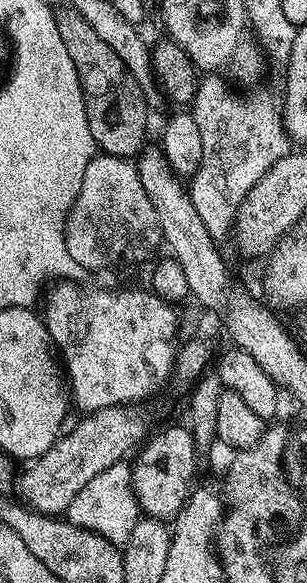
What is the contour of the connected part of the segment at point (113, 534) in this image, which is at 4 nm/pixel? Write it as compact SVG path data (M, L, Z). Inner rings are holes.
M127 460L106 467L106 471L98 471L98 475L94 475L94 479L90 479L90 483L86 483L78 495L74 495L66 511L66 519L70 524L94 531L117 547L127 545L141 516L142 510L136 498L134 469Z

